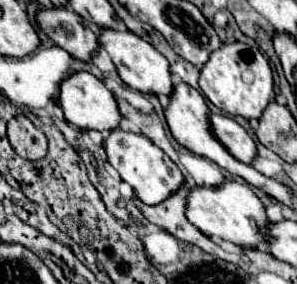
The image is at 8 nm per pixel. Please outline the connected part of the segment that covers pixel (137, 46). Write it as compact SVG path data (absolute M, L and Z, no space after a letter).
M102 30L100 34L100 44L102 48L110 54L114 66L118 68L120 78L134 90L144 92L144 94L164 94L170 96L172 94L172 80L170 80L170 66L168 60L154 50L154 46L150 46L148 42L144 42L140 36L136 36L134 32L120 32L120 30Z

